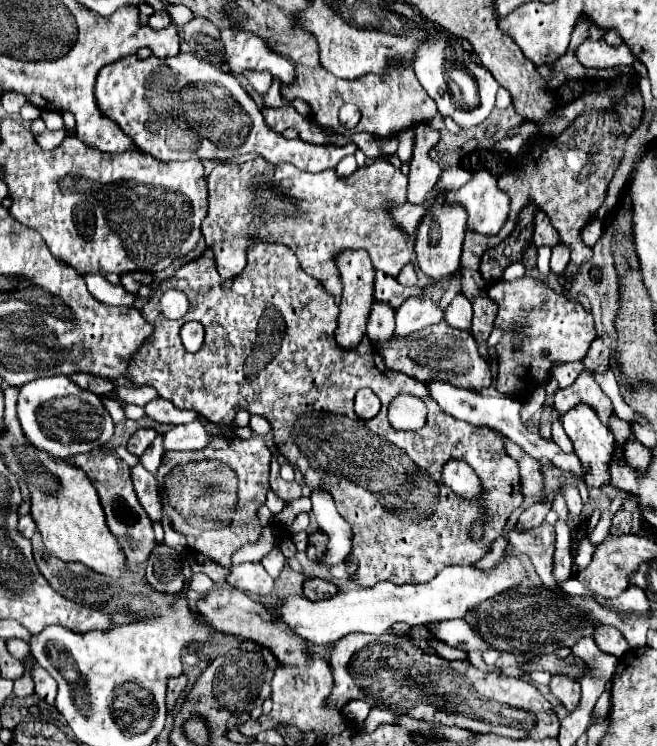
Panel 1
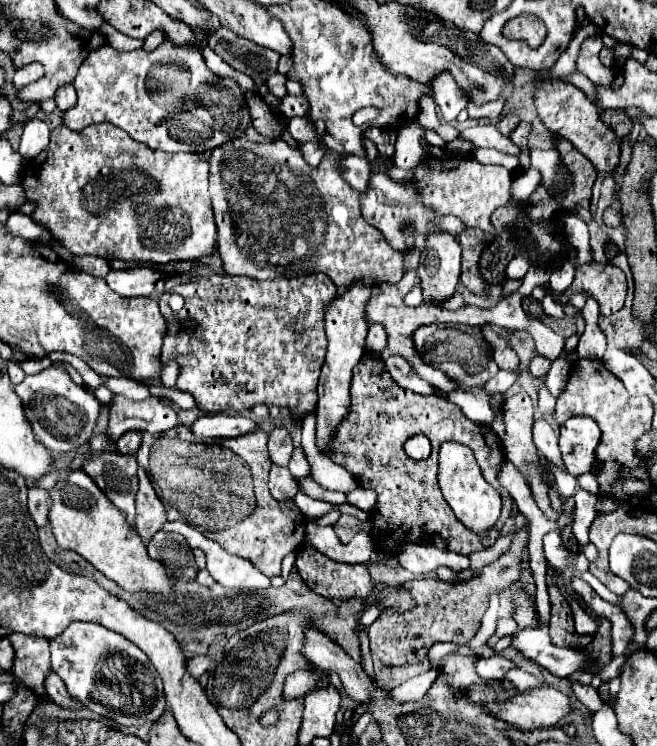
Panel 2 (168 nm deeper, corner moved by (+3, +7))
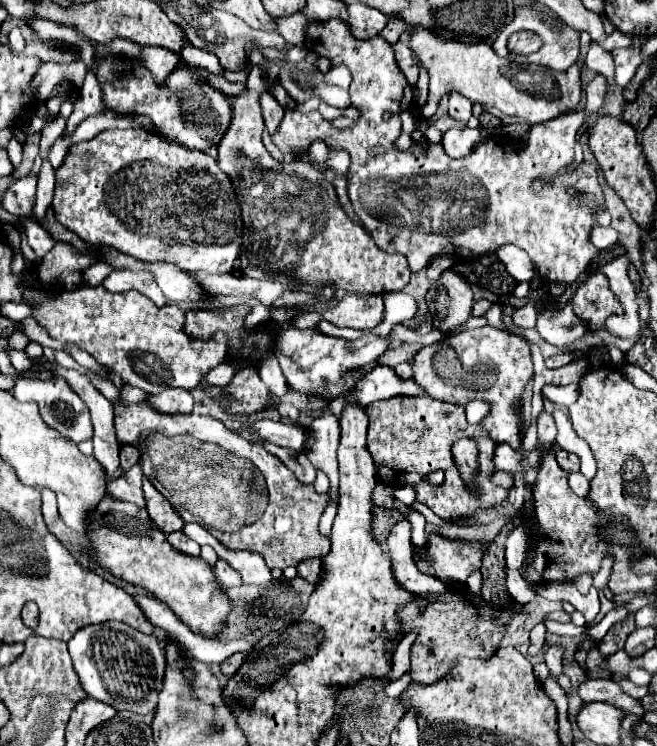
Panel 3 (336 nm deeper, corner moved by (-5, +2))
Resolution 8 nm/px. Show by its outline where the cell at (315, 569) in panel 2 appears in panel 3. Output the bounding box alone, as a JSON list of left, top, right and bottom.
[296,558,322,584]

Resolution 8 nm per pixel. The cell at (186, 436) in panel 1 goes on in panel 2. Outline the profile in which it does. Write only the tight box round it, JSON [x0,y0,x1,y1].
[192,415,260,439]

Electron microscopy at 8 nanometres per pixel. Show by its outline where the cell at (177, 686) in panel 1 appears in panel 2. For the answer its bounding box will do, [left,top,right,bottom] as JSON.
[188,655,212,677]

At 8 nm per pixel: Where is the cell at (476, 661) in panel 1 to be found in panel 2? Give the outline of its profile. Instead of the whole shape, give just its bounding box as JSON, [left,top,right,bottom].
[506,669,548,691]

